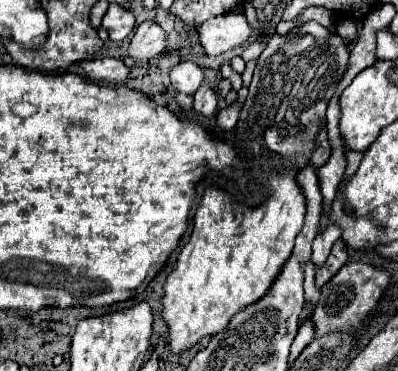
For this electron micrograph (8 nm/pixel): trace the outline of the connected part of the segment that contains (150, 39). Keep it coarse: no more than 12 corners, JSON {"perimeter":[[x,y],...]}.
{"perimeter":[[155,21],[137,27],[129,57],[147,61],[171,53]]}

